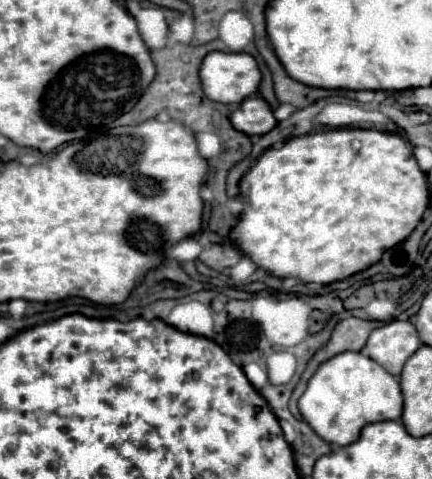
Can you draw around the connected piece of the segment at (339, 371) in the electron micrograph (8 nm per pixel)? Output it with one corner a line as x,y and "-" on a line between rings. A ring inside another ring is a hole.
345,351
329,359
329,363
323,363
313,379
309,379
309,385
299,399
299,411
327,443
339,447
351,445
359,439
365,425
389,419
397,421
401,417
403,395
399,377
389,375
379,363
361,353

